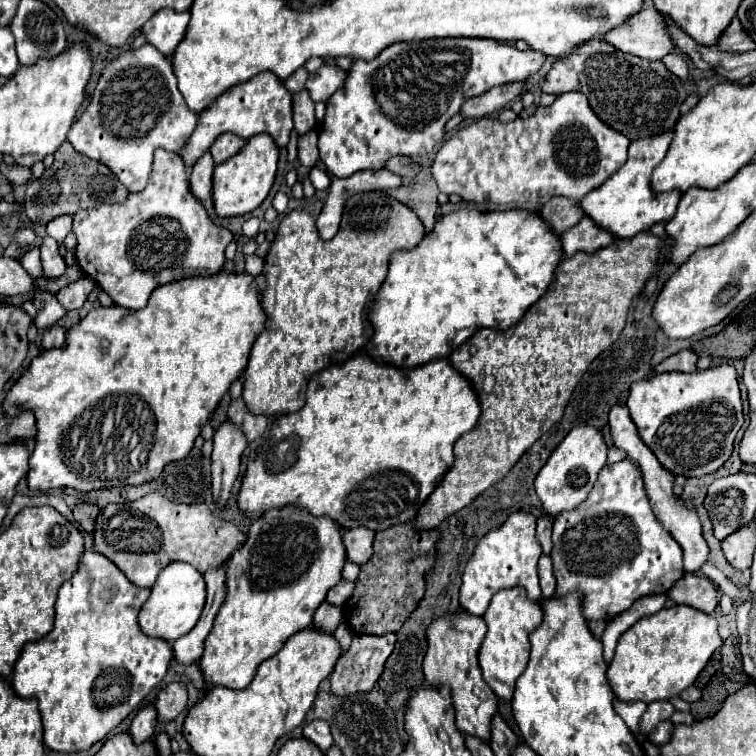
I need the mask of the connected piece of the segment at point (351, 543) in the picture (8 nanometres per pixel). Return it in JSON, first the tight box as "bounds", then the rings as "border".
{"bounds":[343,526,375,564],"border":[[[365,526],[347,530],[343,534],[343,542],[347,548],[347,560],[351,560],[355,564],[367,562],[367,558],[371,558],[371,554],[373,554],[373,538],[375,538],[375,532]]]}

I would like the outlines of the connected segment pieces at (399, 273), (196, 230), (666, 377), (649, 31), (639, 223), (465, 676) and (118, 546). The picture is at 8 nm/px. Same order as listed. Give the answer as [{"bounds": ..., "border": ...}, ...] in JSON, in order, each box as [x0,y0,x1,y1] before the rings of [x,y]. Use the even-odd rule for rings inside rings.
[{"bounds":[367,208,563,366],"border":[[[459,208],[455,212],[443,214],[437,222],[431,234],[427,234],[419,246],[415,250],[403,250],[403,252],[395,252],[391,256],[389,262],[389,274],[383,282],[383,290],[379,290],[373,306],[371,306],[371,322],[375,322],[375,334],[371,338],[371,342],[367,344],[367,352],[371,352],[371,356],[379,358],[379,362],[391,362],[395,366],[419,366],[423,362],[429,360],[437,360],[437,358],[447,358],[451,354],[451,350],[459,348],[467,338],[471,338],[471,334],[483,326],[487,328],[495,328],[495,330],[507,330],[511,326],[515,326],[515,322],[519,322],[519,318],[523,318],[523,314],[529,310],[529,306],[533,306],[545,292],[547,286],[553,282],[555,278],[555,270],[559,266],[559,262],[563,260],[563,248],[561,248],[561,236],[555,234],[555,230],[551,230],[551,226],[547,226],[547,222],[543,222],[539,212],[529,212],[529,210],[505,210],[505,212],[479,212],[479,210],[469,210],[469,208]]]},{"bounds":[73,148,233,310],"border":[[[165,148],[155,150],[153,174],[143,192],[129,194],[125,202],[117,204],[99,204],[89,210],[81,210],[73,216],[73,228],[77,234],[77,264],[91,276],[117,306],[127,310],[139,310],[147,306],[149,294],[173,280],[189,276],[213,276],[225,266],[225,248],[233,240],[233,232],[225,226],[213,224],[205,206],[191,194],[183,158],[171,154]]]},{"bounds":[627,364,743,476],"border":[[[721,364],[699,372],[665,372],[631,384],[627,408],[657,460],[671,472],[705,476],[723,466],[731,456],[733,440],[743,424],[743,406],[737,372],[731,364]]]},{"bounds":[605,6,677,60],"border":[[[647,6],[639,12],[639,18],[635,18],[635,22],[627,22],[627,26],[611,30],[611,34],[607,34],[605,40],[627,54],[647,60],[661,60],[663,56],[677,50],[667,30],[669,24],[665,16],[653,6]]]},{"bounds":[579,128,683,238],"border":[[[671,128],[665,134],[631,140],[629,160],[623,164],[623,168],[615,172],[611,178],[607,178],[603,186],[591,190],[591,194],[587,194],[587,198],[579,202],[585,208],[585,214],[591,216],[605,230],[613,232],[617,238],[633,238],[635,234],[649,230],[649,226],[653,226],[655,222],[671,220],[677,212],[677,204],[683,194],[679,190],[655,192],[651,188],[651,174],[663,162],[673,140],[673,134],[675,130]]]},{"bounds":[423,612,497,740],"border":[[[467,612],[453,614],[451,618],[439,618],[431,630],[427,630],[429,650],[423,660],[425,680],[431,686],[447,686],[451,690],[451,702],[455,708],[455,726],[461,734],[471,734],[483,740],[491,738],[491,722],[497,714],[497,698],[483,682],[481,668],[477,664],[477,652],[485,638],[483,618],[475,618]]]},{"bounds":[93,492,247,588],"border":[[[151,492],[135,502],[107,504],[95,520],[93,550],[103,554],[105,558],[109,558],[135,586],[151,588],[157,580],[159,570],[163,566],[167,566],[169,562],[175,562],[175,560],[187,562],[187,564],[195,566],[199,572],[205,572],[211,566],[221,566],[223,562],[227,562],[231,558],[231,554],[239,546],[243,546],[245,538],[247,536],[243,532],[239,532],[239,528],[235,524],[231,524],[219,516],[213,516],[205,504],[191,504],[191,506],[175,504],[175,502],[167,500],[165,496],[161,496],[159,492]]]}]

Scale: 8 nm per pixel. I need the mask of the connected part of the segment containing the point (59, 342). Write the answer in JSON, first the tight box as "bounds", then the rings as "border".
{"bounds":[43,326,65,350],"border":[[[51,326],[51,328],[47,328],[45,332],[43,332],[43,346],[47,348],[47,350],[51,350],[51,348],[61,348],[63,344],[65,344],[65,328],[61,328],[61,326]]]}

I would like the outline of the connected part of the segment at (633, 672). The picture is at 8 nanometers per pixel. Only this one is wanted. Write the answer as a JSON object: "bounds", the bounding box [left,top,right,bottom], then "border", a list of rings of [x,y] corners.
{"bounds":[607,604,721,702],"border":[[[675,604],[671,608],[663,608],[653,616],[641,618],[635,626],[631,626],[617,642],[615,656],[607,670],[607,682],[613,690],[613,694],[623,702],[657,702],[657,700],[671,700],[673,696],[679,696],[685,688],[693,686],[699,672],[709,662],[711,654],[721,646],[721,638],[717,634],[717,620],[709,614],[703,614],[691,606]]]}

